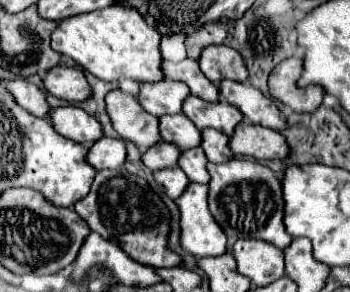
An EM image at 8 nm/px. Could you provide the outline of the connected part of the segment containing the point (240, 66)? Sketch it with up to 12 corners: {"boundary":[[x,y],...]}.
{"boundary":[[223,44],[203,48],[199,68],[213,84],[247,80],[237,50]]}

